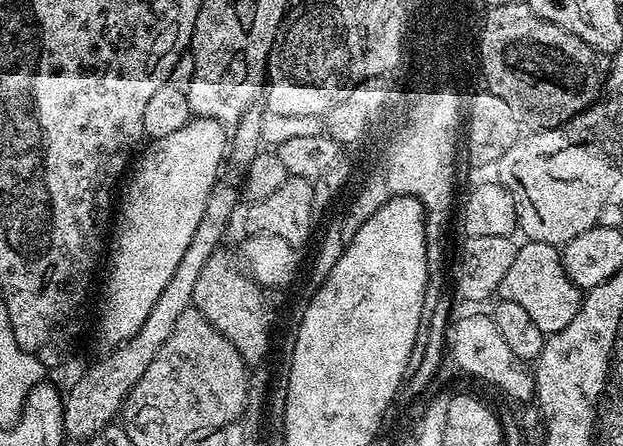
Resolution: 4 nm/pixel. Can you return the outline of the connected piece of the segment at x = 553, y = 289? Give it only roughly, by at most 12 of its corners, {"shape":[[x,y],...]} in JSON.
{"shape":[[525,241],[497,295],[548,337],[571,325],[583,291],[554,244]]}

